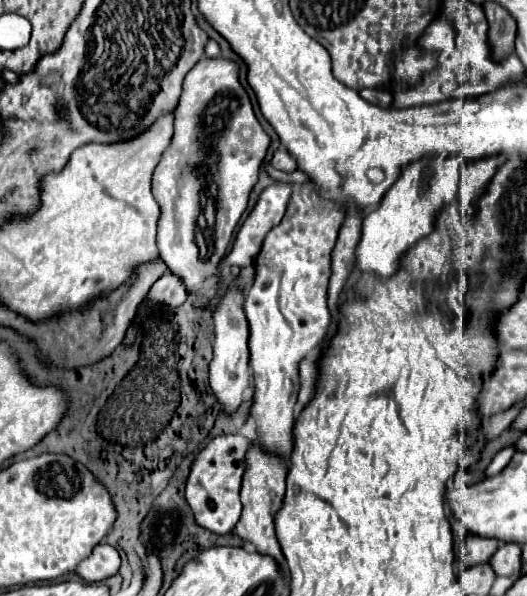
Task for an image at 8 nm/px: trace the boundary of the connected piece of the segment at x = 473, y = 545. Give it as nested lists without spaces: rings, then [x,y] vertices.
[[[467,535],[465,545],[461,549],[461,563],[463,567],[473,567],[473,565],[483,565],[491,559],[491,555],[497,551],[499,541],[497,539],[487,539],[479,535]]]

